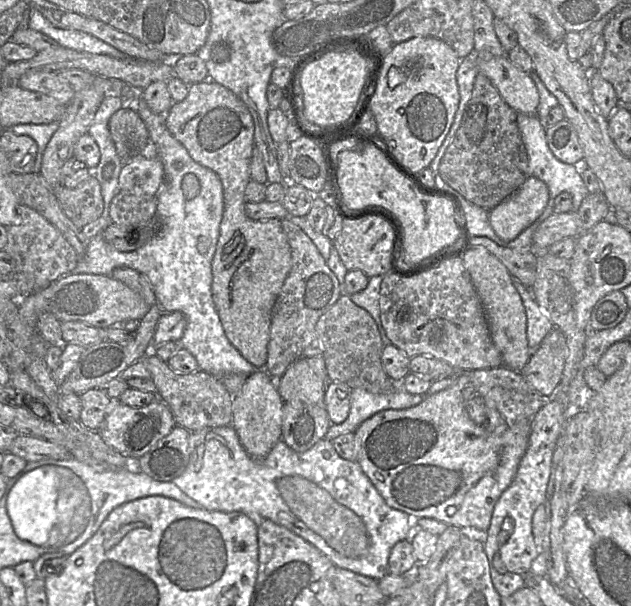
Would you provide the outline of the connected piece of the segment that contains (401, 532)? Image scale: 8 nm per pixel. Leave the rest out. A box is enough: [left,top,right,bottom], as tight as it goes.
[262,384,424,580]

